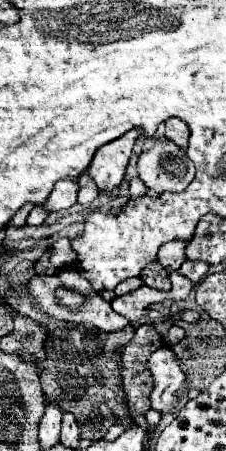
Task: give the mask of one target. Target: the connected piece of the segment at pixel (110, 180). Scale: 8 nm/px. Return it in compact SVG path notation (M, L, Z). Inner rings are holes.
M129 130L121 138L103 144L93 156L93 162L87 172L93 176L101 192L111 192L115 186L123 182L125 168L137 138L139 138L139 130Z

